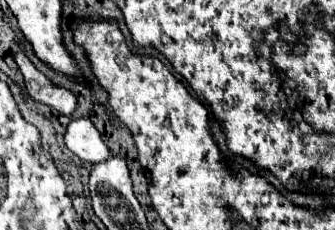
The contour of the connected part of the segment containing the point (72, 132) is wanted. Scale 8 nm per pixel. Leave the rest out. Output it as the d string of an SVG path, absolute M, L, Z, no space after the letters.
M84 117L72 119L68 123L64 143L74 155L78 155L82 161L88 161L88 163L106 161L106 157L112 155L106 143L102 141L98 129L92 125L90 119L84 119Z

